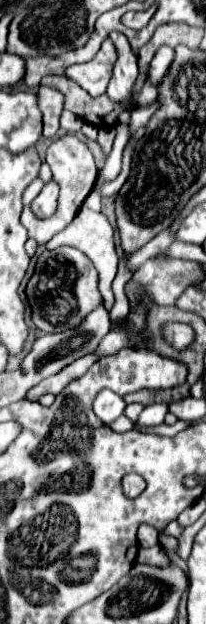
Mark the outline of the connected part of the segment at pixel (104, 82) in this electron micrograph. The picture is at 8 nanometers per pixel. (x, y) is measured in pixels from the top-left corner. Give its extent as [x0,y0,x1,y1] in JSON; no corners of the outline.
[64,39,116,95]

